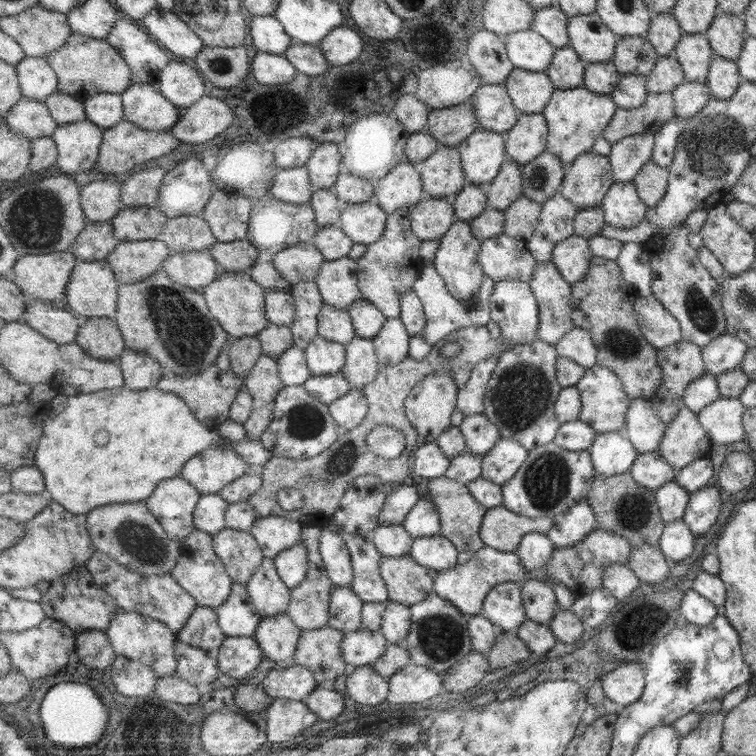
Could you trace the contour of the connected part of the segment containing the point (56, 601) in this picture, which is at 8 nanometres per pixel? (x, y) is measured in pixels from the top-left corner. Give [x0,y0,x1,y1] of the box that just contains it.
[40,565,119,634]

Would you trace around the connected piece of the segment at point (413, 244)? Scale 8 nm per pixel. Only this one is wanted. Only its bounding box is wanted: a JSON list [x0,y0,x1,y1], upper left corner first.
[357,208,426,319]

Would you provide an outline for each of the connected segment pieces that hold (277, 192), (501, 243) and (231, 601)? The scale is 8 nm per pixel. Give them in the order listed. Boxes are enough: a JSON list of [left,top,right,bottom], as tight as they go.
[[270,167,316,204],[480,234,539,283],[216,583,264,637]]

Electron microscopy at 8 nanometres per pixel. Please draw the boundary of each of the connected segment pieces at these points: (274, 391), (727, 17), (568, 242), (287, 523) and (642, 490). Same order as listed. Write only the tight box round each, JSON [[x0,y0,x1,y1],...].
[[244,355,285,440],[704,12,746,62],[552,234,593,285],[250,516,304,559],[587,472,667,548]]

